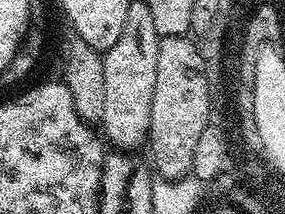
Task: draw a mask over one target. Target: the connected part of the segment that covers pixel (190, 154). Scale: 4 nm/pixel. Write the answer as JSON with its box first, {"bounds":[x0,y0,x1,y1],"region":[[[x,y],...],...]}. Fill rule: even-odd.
{"bounds":[147,35,208,181],"region":[[[184,35],[164,37],[159,45],[159,62],[155,68],[155,93],[151,93],[151,125],[147,151],[153,154],[151,167],[160,178],[170,181],[184,179],[192,172],[195,145],[208,123],[208,93],[198,63],[199,50]]]}

